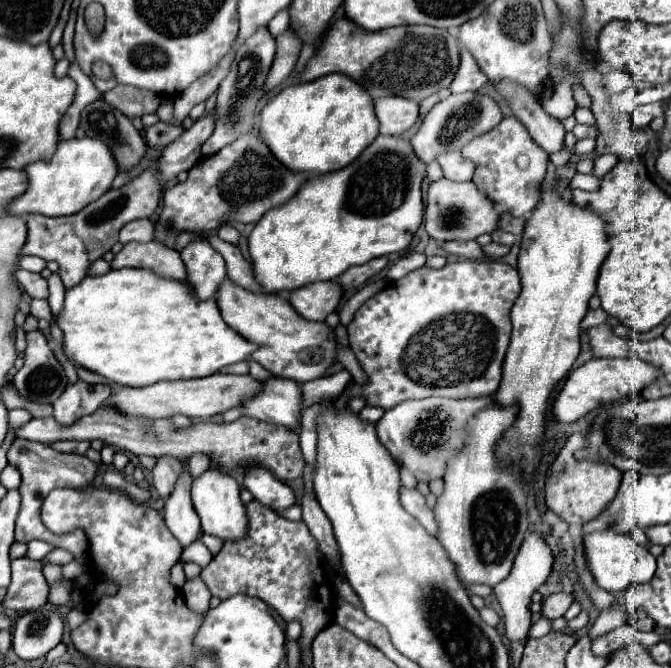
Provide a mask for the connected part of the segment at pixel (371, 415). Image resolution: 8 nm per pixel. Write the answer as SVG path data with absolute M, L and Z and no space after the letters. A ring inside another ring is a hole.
M364 406L362 412L360 412L360 418L362 418L364 422L376 424L376 422L382 418L382 414L384 414L384 410L380 410L380 408L376 408L376 406Z

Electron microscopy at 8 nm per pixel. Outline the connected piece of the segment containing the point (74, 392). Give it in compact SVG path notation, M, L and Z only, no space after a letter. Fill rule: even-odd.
M78 380L76 384L68 384L62 396L54 402L54 418L60 424L72 424L80 416L92 414L110 396L112 396L110 386L102 386L102 384L90 386Z

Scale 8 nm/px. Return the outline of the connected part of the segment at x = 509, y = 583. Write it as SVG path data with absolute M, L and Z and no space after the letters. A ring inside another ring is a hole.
M530 532L524 540L524 544L520 546L520 552L514 560L512 572L508 574L508 578L500 584L494 586L496 598L504 610L504 622L506 622L506 636L510 640L522 640L528 634L530 628L530 602L532 602L532 594L546 582L546 578L552 572L552 564L554 564L554 556L552 550L548 548L546 540L538 534L538 532Z

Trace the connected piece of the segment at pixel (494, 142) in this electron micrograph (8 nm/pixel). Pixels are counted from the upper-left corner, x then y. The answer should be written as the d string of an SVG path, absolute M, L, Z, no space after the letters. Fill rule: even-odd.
M502 118L502 122L488 134L482 134L480 138L474 138L468 146L464 146L462 154L464 158L476 162L472 180L494 204L502 204L512 216L526 216L532 212L538 202L538 186L546 176L548 154L532 140L526 126L518 118Z

